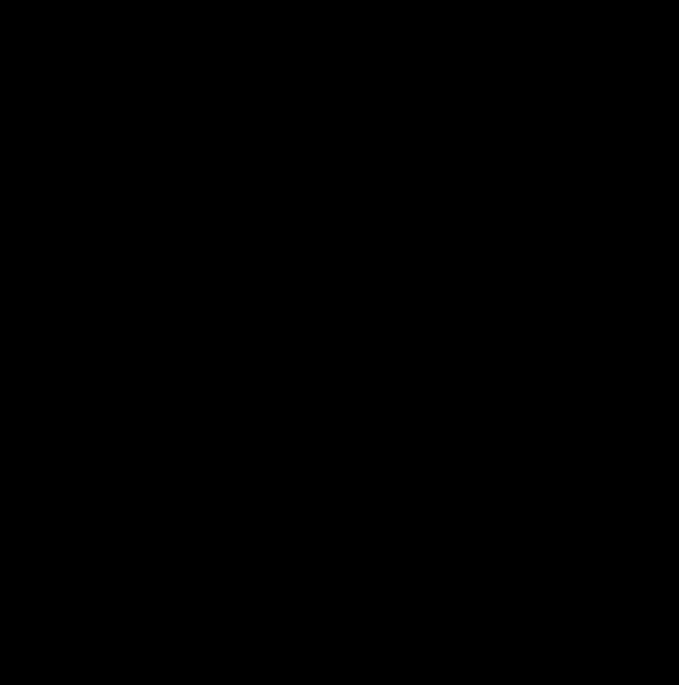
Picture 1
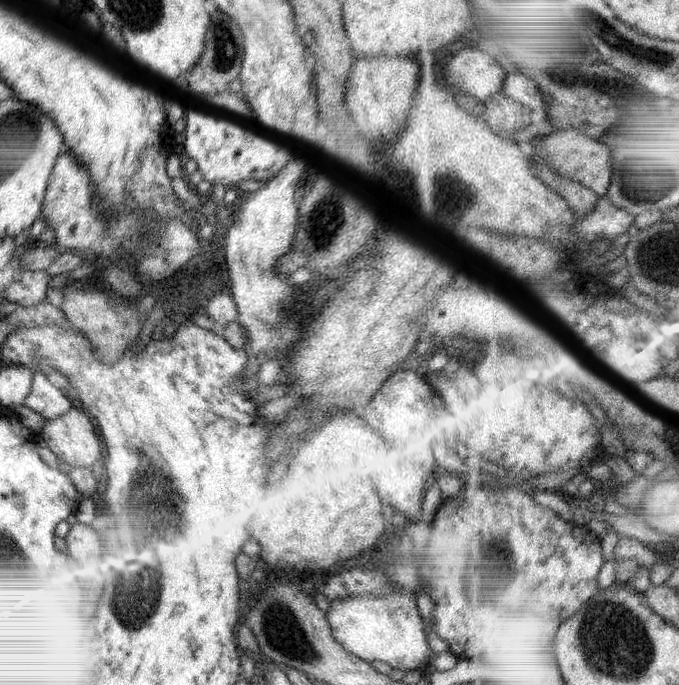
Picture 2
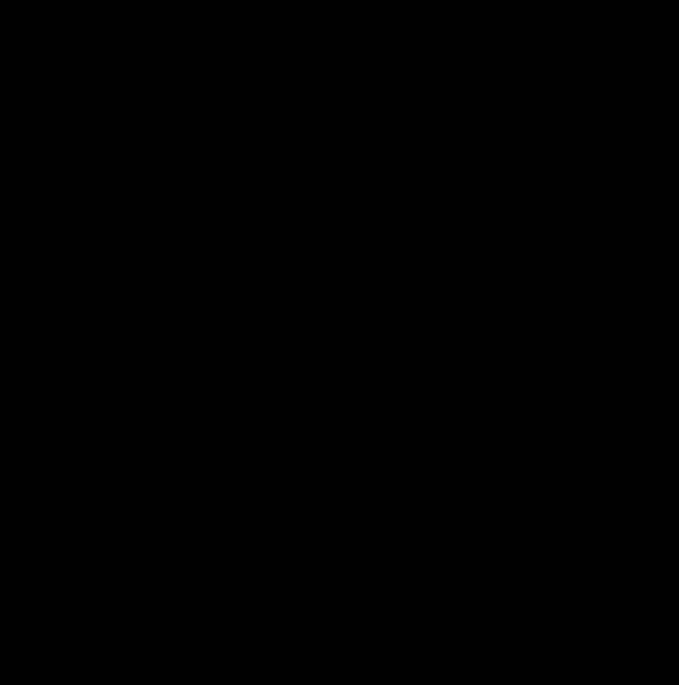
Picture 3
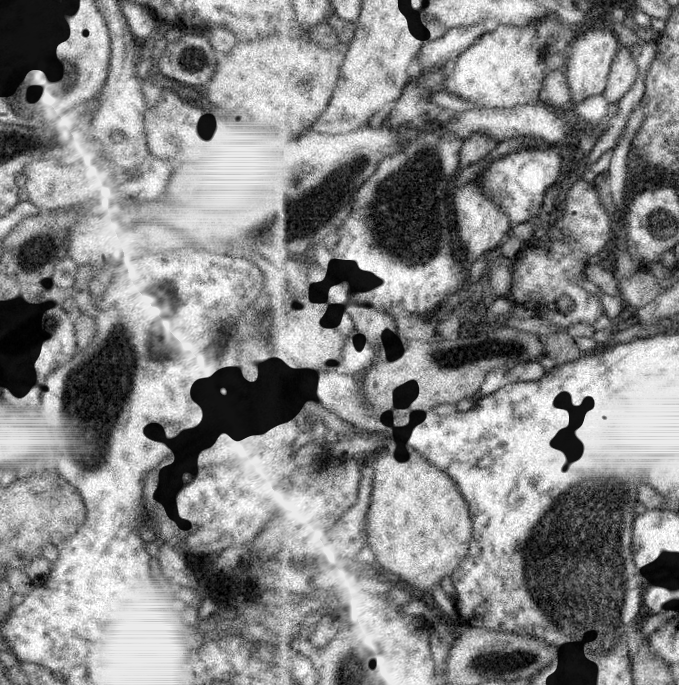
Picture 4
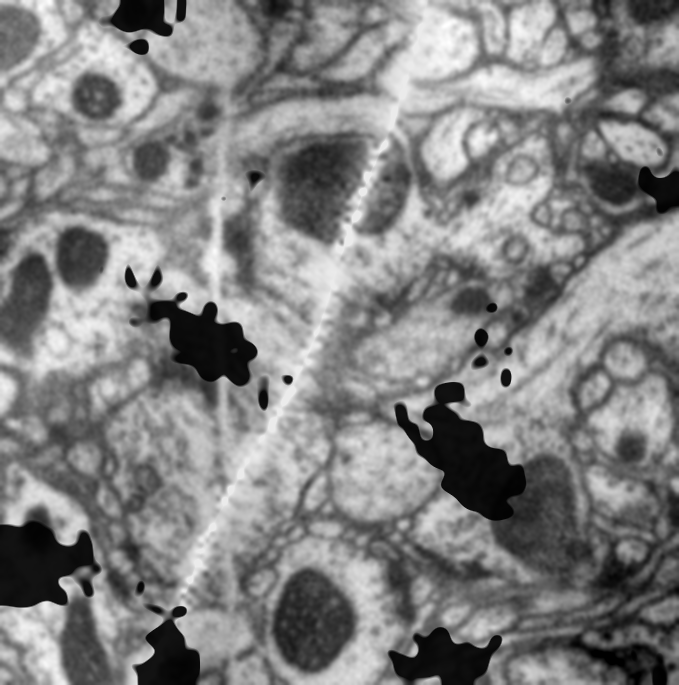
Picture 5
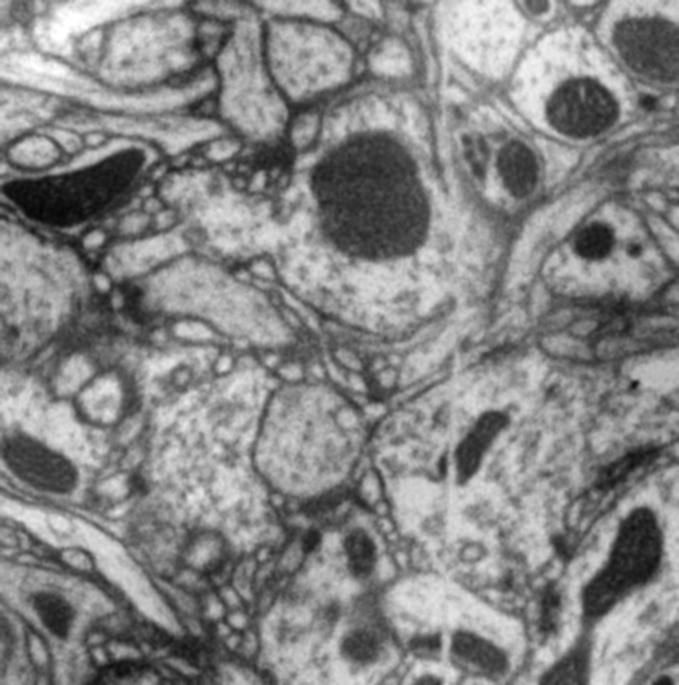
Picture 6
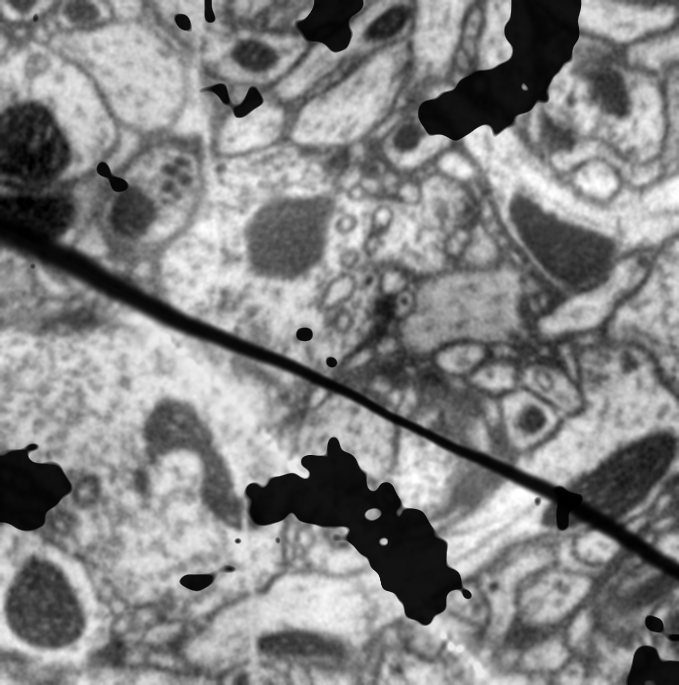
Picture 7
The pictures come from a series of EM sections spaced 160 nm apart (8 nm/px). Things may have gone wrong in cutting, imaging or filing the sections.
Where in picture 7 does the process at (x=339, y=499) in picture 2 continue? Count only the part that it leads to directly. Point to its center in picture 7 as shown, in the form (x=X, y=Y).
(x=348, y=440)

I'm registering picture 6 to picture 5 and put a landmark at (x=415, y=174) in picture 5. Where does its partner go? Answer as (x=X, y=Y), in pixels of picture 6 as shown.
(x=286, y=174)

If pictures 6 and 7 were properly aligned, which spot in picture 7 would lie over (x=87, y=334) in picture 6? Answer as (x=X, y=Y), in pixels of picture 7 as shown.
(x=572, y=381)

